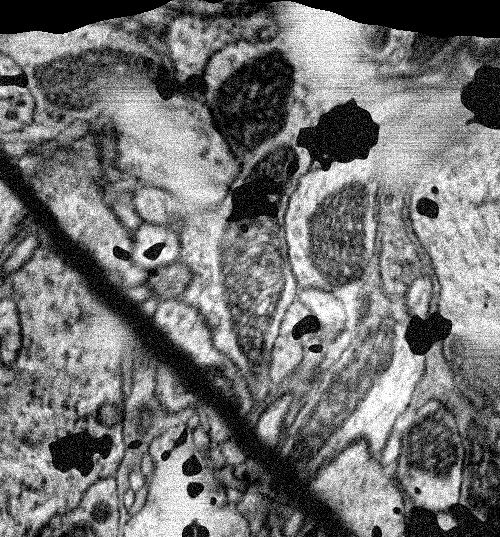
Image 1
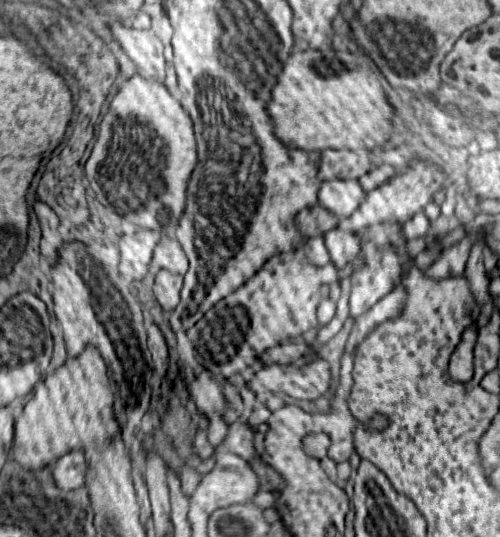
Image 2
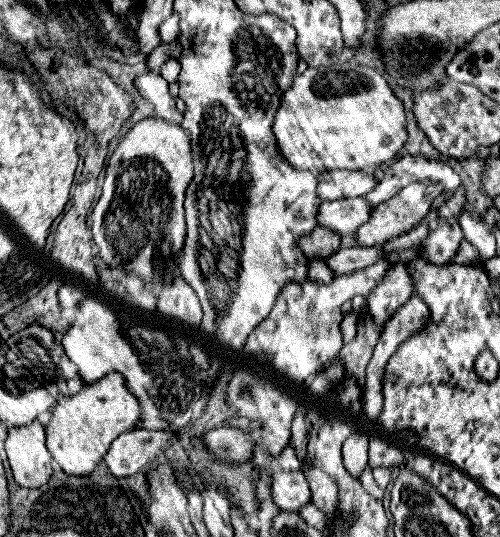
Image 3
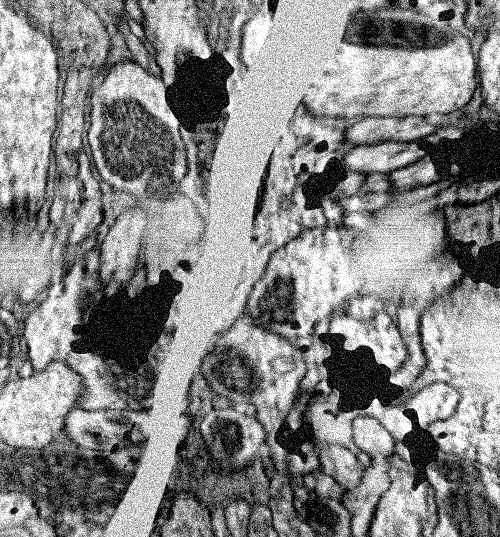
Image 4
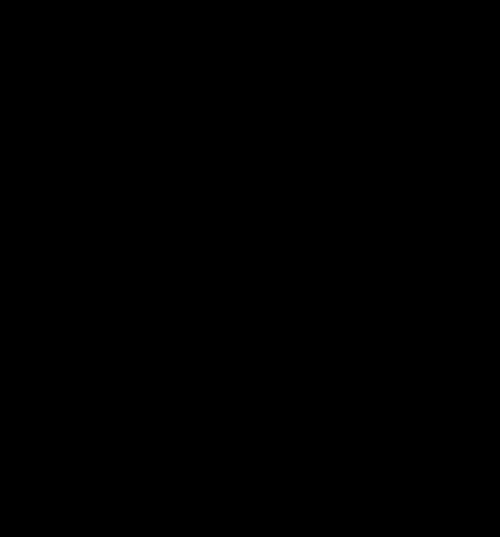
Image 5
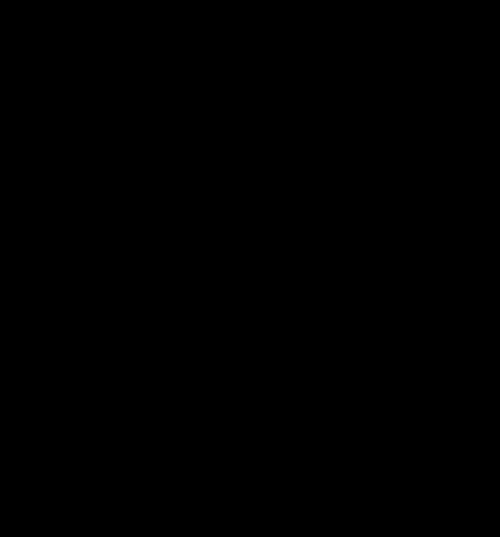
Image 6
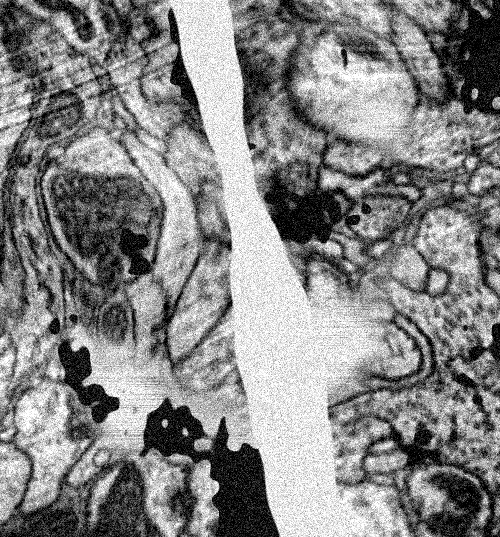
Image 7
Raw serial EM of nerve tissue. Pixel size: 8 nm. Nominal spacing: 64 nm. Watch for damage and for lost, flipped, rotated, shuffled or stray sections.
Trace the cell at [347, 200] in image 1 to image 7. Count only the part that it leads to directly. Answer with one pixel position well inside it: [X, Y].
[101, 213]

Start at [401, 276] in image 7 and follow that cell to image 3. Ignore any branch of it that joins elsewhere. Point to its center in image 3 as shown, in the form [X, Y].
[385, 300]

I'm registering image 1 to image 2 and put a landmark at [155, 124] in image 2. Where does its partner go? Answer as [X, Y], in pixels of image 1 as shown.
[323, 203]

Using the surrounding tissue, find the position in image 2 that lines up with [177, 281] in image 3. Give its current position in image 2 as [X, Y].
[174, 242]

